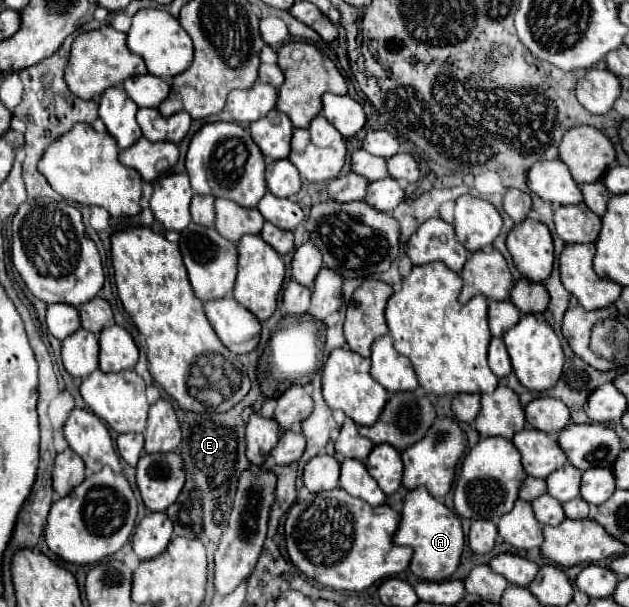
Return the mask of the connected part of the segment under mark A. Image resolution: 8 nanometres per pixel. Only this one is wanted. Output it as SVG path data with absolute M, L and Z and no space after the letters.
M424 487L412 489L404 497L402 507L402 519L398 525L398 531L392 539L396 545L410 545L412 547L412 559L410 559L410 571L424 579L424 581L444 581L448 579L458 563L464 549L464 531L460 525L460 519L454 511L450 511L444 503L432 499Z

